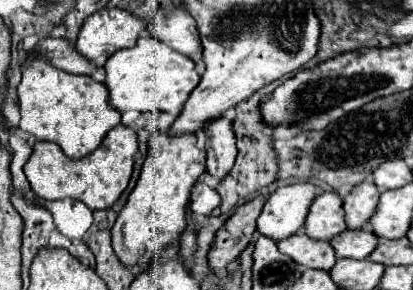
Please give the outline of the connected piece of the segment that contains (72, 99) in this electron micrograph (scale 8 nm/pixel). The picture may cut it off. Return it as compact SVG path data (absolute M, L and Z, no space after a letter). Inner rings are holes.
M42 58L26 60L22 66L22 82L18 86L18 128L32 134L36 140L54 142L68 158L84 158L94 152L108 130L120 124L120 112L108 104L104 84L52 68Z

